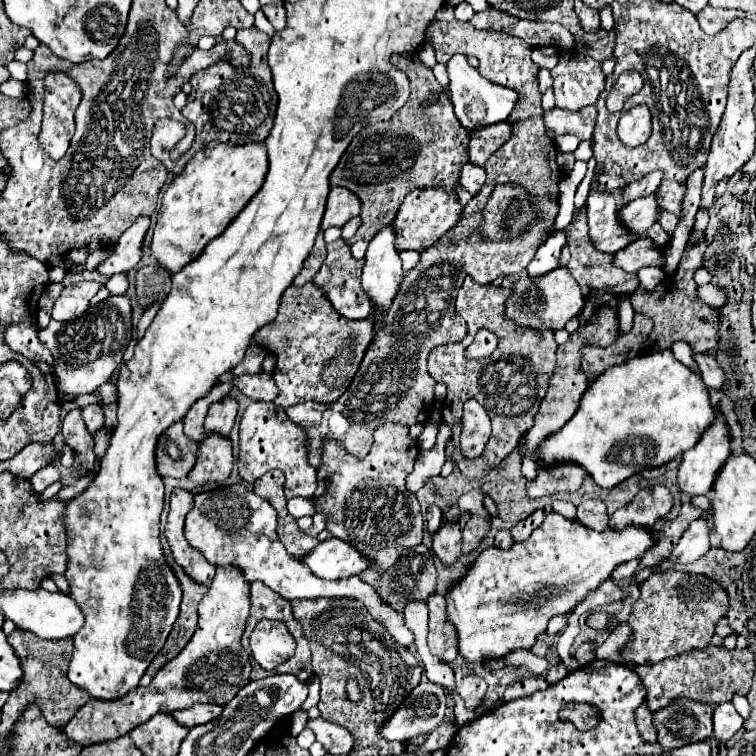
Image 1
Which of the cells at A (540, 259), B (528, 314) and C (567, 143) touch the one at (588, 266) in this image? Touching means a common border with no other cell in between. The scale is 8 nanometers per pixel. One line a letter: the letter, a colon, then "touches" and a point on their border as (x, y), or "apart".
A: touches (567, 237)
B: touches (575, 281)
C: apart

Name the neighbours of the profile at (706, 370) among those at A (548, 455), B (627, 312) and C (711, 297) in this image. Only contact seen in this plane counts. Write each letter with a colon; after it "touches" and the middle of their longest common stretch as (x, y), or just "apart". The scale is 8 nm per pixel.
A: touches (704, 381)
B: apart
C: apart

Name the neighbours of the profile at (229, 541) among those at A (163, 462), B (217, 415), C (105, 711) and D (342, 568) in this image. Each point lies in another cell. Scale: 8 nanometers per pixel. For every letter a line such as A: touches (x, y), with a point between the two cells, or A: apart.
A: apart
B: apart
C: touches (239, 567)
D: touches (319, 576)

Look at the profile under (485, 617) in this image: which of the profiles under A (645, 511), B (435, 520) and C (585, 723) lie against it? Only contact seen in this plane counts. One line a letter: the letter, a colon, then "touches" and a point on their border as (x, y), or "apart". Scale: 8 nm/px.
A: touches (632, 524)
B: apart
C: apart

